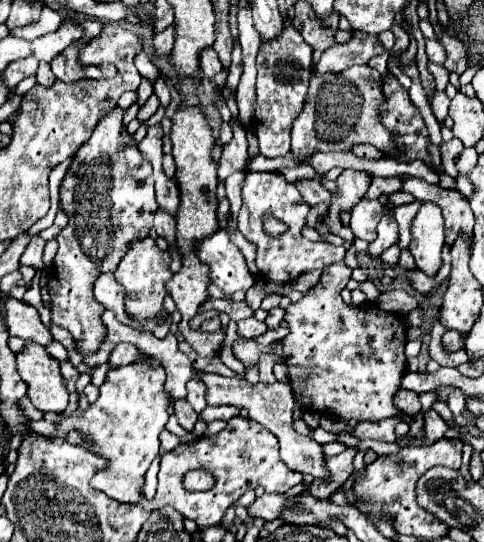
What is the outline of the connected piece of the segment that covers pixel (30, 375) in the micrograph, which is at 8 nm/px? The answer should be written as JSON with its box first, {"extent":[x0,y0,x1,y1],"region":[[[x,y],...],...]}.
{"extent":[16,343,68,411],"region":[[[26,343],[16,355],[18,373],[28,385],[28,399],[38,411],[60,411],[68,405],[68,389],[62,385],[58,361],[42,345]]]}

